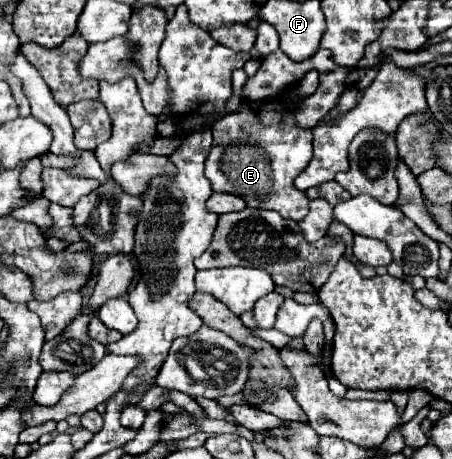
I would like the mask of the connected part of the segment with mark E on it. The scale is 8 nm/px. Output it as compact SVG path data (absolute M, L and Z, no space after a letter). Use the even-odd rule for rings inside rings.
M242 100L242 112L230 114L222 120L216 120L212 124L212 150L206 158L206 178L212 184L214 192L228 192L240 196L246 206L250 208L264 208L264 210L276 210L282 218L290 218L300 222L308 214L308 198L304 192L294 188L294 178L308 166L312 160L312 132L304 132L292 124L292 112L270 112L268 116L260 112L260 102L248 102ZM262 130L270 130L270 136L266 138Z

